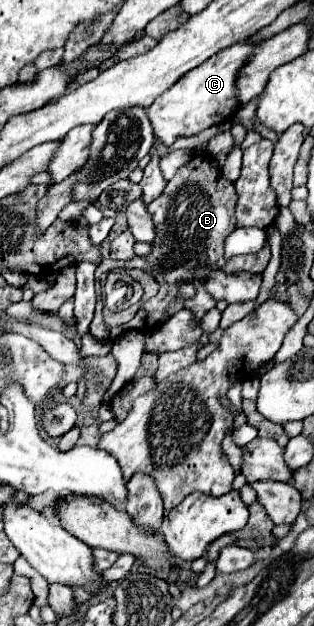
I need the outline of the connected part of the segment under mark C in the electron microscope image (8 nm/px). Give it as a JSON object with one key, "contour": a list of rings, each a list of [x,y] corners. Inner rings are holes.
{"contour":[[[245,40],[243,44],[235,44],[235,48],[227,48],[227,52],[219,52],[219,56],[211,56],[207,64],[201,64],[199,68],[187,72],[187,76],[183,76],[179,84],[157,96],[147,108],[155,138],[169,146],[181,136],[193,136],[209,126],[231,120],[239,106],[239,102],[235,100],[235,76],[243,66],[243,60],[247,60],[247,56],[251,54],[251,48],[255,48],[255,44],[247,44]]]}

